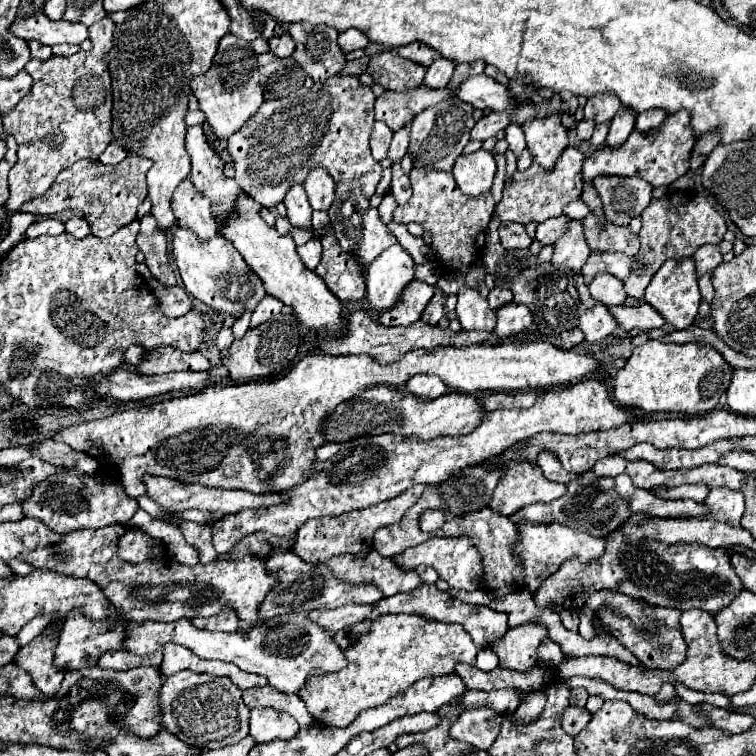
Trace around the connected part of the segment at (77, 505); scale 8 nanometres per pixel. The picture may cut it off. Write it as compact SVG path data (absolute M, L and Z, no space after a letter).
M62 468L36 484L32 494L22 500L24 516L34 516L42 520L54 532L72 532L78 528L104 528L112 524L128 524L138 510L136 498L128 498L122 484L108 476L108 468L98 468L94 474L84 474L82 470Z

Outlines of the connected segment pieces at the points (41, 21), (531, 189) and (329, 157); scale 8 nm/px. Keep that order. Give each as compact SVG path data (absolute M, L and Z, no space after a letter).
M40 12L28 18L16 18L12 32L28 42L36 40L40 44L80 44L88 38L88 28L84 24L50 20Z
M568 146L564 150L564 154L560 156L560 162L556 162L556 168L552 172L544 172L542 168L536 168L536 164L532 164L524 172L516 172L512 182L506 180L502 202L496 206L498 218L526 224L530 220L544 222L548 218L560 216L564 206L568 202L580 198L580 194L582 194L582 180L580 180L582 164L584 164L584 154L578 148Z
M332 76L324 84L302 88L292 96L264 102L256 116L228 140L228 154L234 162L234 180L258 204L274 210L284 202L286 192L302 184L310 170L324 168L340 182L360 180L362 194L372 198L382 176L382 166L370 154L370 130L374 124L374 94L360 84L358 76Z

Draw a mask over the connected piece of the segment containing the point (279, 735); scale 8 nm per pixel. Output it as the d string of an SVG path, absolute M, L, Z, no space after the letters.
M254 708L250 712L250 736L256 742L272 740L292 740L298 734L298 724L292 716L272 710L272 708Z

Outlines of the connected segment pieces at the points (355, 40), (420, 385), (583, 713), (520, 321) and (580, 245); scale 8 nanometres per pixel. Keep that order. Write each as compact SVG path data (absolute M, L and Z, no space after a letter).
M346 30L338 36L338 46L344 54L356 50L356 48L364 48L368 44L368 38L364 36L364 32L356 32L356 30Z
M420 374L420 376L414 376L408 384L406 384L406 390L408 394L412 396L418 396L420 400L434 400L434 398L440 398L442 394L446 394L448 390L444 388L444 382L436 376L426 376L426 374Z
M568 706L562 714L562 728L566 734L570 736L576 736L582 728L586 728L590 720L590 712L586 708L574 708L574 706Z
M508 304L500 312L496 312L496 316L498 316L498 324L496 324L494 332L502 340L514 338L520 332L532 328L532 314L530 314L530 310L526 306Z
M572 220L568 232L554 244L552 264L554 266L566 266L572 272L580 274L580 270L586 264L588 256L590 256L590 248L588 248L588 244L584 240L582 222Z

